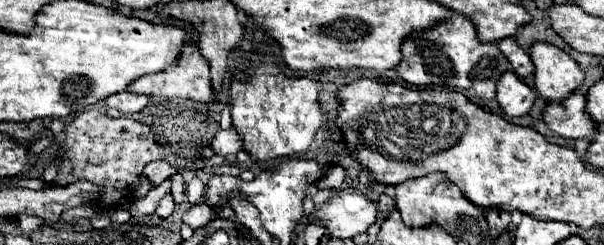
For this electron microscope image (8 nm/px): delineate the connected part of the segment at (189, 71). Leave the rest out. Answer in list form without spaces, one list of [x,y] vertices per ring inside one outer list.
[[[188,44],[184,48],[184,52],[180,56],[180,64],[176,68],[170,68],[170,70],[164,70],[158,74],[142,76],[140,80],[134,80],[128,90],[137,94],[146,94],[152,98],[154,96],[164,98],[164,100],[192,100],[192,102],[212,102],[214,100],[208,60],[200,54],[200,50],[194,44]]]

